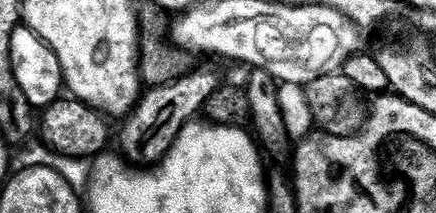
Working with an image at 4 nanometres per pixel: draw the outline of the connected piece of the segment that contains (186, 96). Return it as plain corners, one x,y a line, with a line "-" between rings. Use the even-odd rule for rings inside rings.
193,71
188,76
171,82
167,86
159,86
152,91
146,92
133,107
124,122
125,130
121,133
121,149
124,160
136,163
141,167
149,167
160,162
161,158
169,152
175,139
179,135
182,125
189,124
193,113
204,106
205,100
215,88
215,80
209,73
-
157,105
165,113
157,110
-
193,113
193,114
192,114
-
125,152
125,153
124,153

